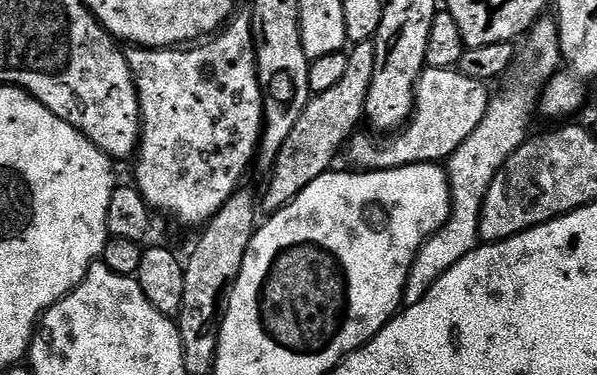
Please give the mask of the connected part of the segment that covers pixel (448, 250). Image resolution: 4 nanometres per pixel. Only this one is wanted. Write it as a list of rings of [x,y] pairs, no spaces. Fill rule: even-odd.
[[[556,16],[540,17],[529,28],[525,43],[525,54],[522,57],[520,54],[519,64],[512,74],[513,82],[498,97],[496,94],[490,100],[483,123],[479,123],[479,127],[475,127],[475,131],[471,131],[471,135],[467,135],[465,142],[447,159],[449,195],[453,199],[453,208],[449,210],[444,227],[421,244],[415,263],[409,269],[403,298],[406,306],[419,303],[419,299],[423,299],[423,295],[427,295],[427,291],[431,291],[436,281],[451,271],[459,259],[478,248],[479,219],[487,191],[503,163],[507,163],[507,159],[511,159],[514,151],[530,136],[529,124],[533,121],[533,113],[535,117],[538,112],[542,88],[559,69],[561,40],[557,34]]]

